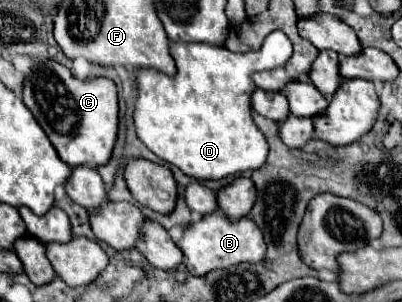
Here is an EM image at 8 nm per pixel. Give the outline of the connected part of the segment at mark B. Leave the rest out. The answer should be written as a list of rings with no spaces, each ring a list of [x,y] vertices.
[[[221,210],[205,214],[201,220],[189,224],[181,240],[177,240],[177,246],[181,248],[183,262],[193,276],[205,276],[211,270],[229,268],[241,262],[259,262],[265,256],[265,240],[259,226],[249,216],[229,220]]]

